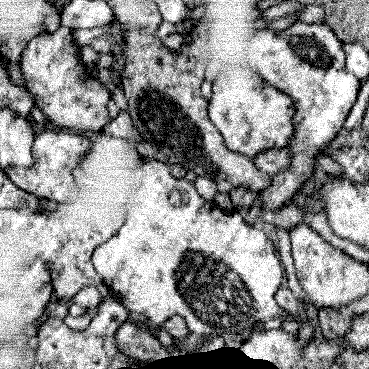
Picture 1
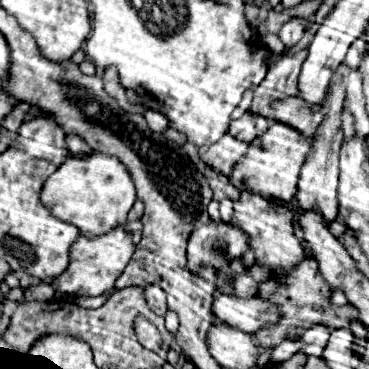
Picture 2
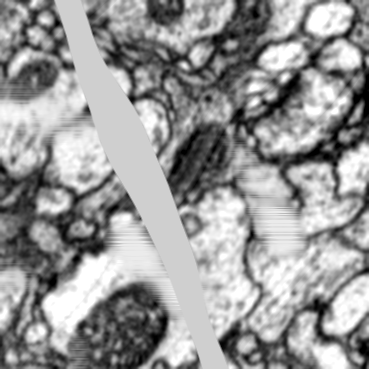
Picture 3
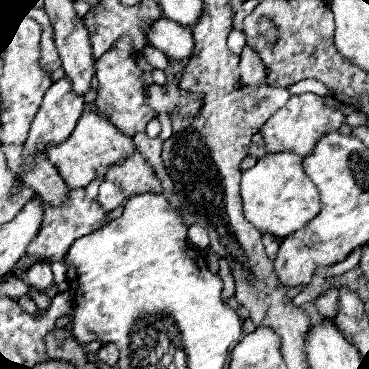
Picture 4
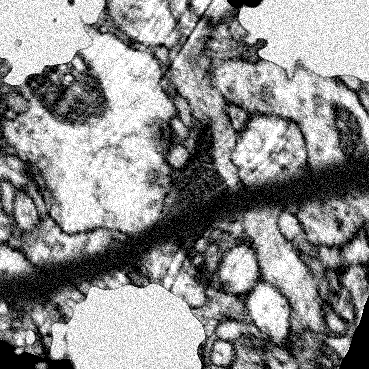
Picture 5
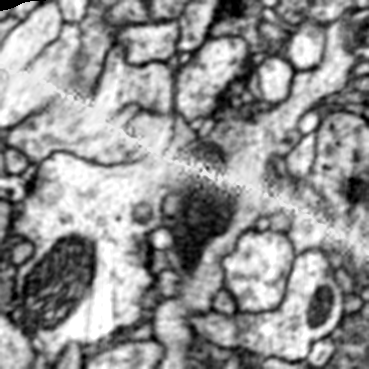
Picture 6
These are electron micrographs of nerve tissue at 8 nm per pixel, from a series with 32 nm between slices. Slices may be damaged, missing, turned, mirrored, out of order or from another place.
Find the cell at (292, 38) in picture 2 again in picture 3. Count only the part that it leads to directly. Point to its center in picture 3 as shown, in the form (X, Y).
(245, 345)

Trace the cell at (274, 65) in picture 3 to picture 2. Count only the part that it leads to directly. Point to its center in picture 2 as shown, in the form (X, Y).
(249, 315)

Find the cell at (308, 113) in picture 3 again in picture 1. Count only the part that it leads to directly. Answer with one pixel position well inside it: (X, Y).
(51, 65)

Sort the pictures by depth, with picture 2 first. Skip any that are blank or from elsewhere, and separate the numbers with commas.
2, 4, 5, 6, 1, 3

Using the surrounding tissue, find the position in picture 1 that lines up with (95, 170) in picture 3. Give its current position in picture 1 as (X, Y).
(239, 133)

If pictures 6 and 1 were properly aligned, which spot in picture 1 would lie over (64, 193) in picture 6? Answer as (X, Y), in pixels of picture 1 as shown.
(134, 268)

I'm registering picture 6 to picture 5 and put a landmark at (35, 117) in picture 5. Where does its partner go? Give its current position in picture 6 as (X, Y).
(42, 241)

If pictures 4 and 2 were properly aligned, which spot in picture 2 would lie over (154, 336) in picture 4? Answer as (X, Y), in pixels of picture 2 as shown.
(168, 16)

